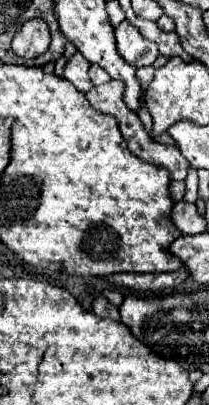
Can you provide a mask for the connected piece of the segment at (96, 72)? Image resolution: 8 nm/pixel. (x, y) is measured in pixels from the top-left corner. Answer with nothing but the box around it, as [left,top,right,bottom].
[90,64,112,86]

